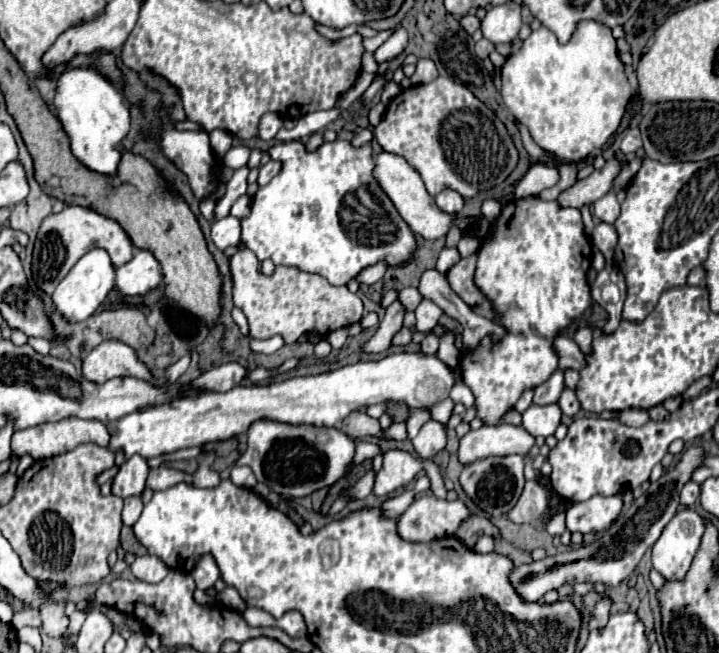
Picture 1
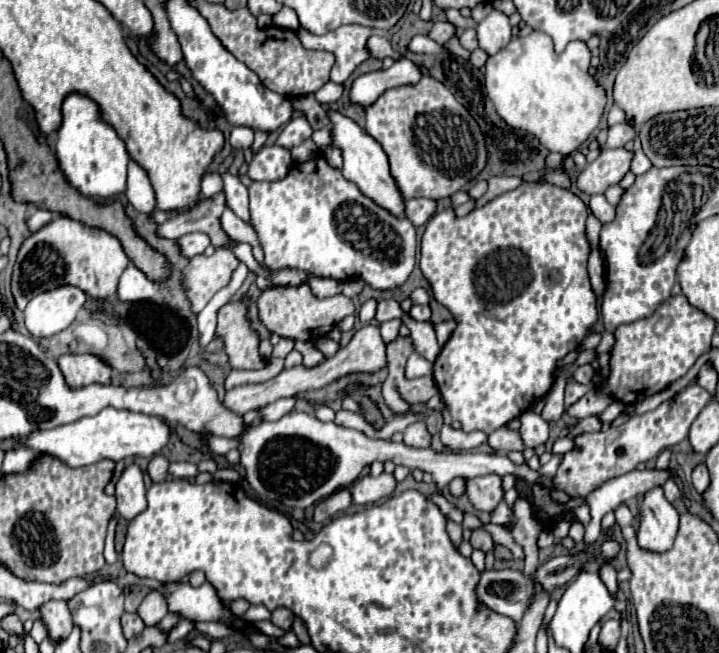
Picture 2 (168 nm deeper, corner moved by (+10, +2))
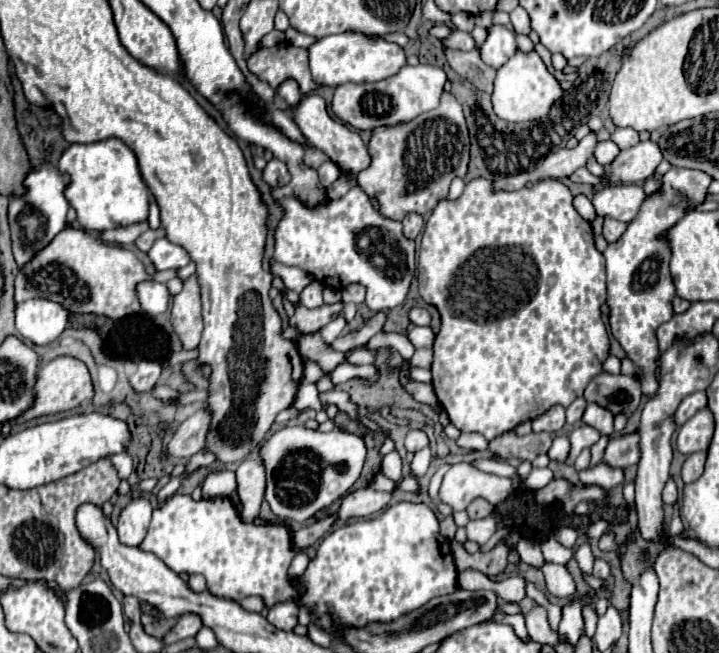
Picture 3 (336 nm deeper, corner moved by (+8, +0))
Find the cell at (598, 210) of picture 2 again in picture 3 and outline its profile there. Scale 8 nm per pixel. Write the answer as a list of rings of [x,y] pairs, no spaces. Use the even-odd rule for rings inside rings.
[[[604,217],[604,229],[602,229],[602,235],[604,235],[604,239],[606,239],[608,243],[616,241],[624,231],[626,231],[626,223],[616,221],[616,219],[612,219],[612,217]]]

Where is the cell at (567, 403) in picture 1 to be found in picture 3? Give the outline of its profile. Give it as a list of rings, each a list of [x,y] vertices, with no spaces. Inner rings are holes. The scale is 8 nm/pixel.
[[[588,403],[586,411],[582,415],[582,421],[586,425],[598,429],[604,435],[612,435],[614,433],[614,427],[612,427],[614,415],[608,409],[602,409],[602,405],[598,405],[598,403]]]

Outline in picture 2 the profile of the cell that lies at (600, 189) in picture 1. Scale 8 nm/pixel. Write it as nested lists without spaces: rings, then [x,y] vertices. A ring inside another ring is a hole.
[[[604,149],[600,157],[580,173],[576,185],[580,191],[594,195],[604,193],[610,185],[616,185],[630,171],[634,151],[628,149]]]

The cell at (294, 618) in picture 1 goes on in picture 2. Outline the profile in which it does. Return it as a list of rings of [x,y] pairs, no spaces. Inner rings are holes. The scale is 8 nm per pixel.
[[[278,607],[272,611],[272,619],[270,619],[274,625],[282,627],[282,629],[290,629],[292,627],[292,621],[294,621],[294,613],[286,607]]]

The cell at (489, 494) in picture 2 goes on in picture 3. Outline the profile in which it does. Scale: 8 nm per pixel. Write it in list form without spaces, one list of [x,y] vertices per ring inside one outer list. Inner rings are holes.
[[[478,497],[478,499],[474,499],[474,501],[468,505],[466,511],[468,511],[470,519],[480,519],[480,517],[492,515],[492,513],[494,513],[494,505],[490,505],[490,501]]]

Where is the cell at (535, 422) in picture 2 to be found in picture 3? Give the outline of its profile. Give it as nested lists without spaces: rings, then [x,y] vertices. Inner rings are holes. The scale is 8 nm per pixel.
[[[560,435],[560,437],[554,439],[554,443],[552,443],[550,451],[548,451],[548,457],[564,463],[566,457],[568,457],[568,451],[570,451],[570,441],[568,441],[568,437],[562,437]]]

